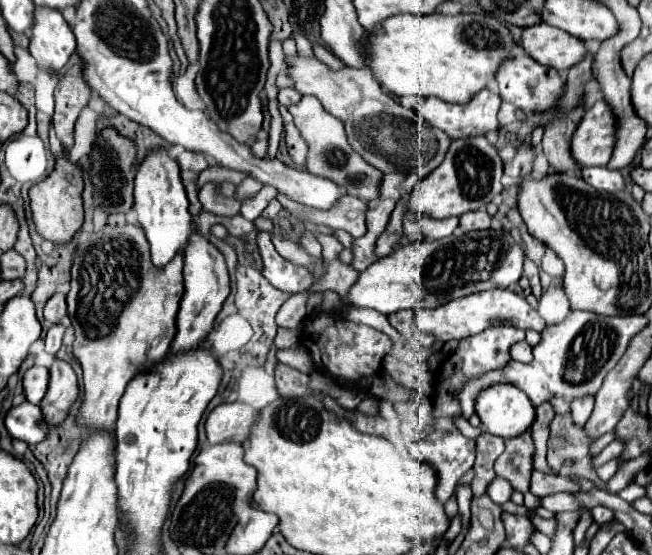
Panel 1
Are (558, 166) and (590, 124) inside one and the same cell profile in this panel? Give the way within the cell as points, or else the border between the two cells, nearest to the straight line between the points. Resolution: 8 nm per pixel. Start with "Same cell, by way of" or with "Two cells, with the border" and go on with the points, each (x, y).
Two cells, with the border (582, 168), (581, 164), (577, 163), (572, 154), (571, 139), (583, 118), (585, 107)

